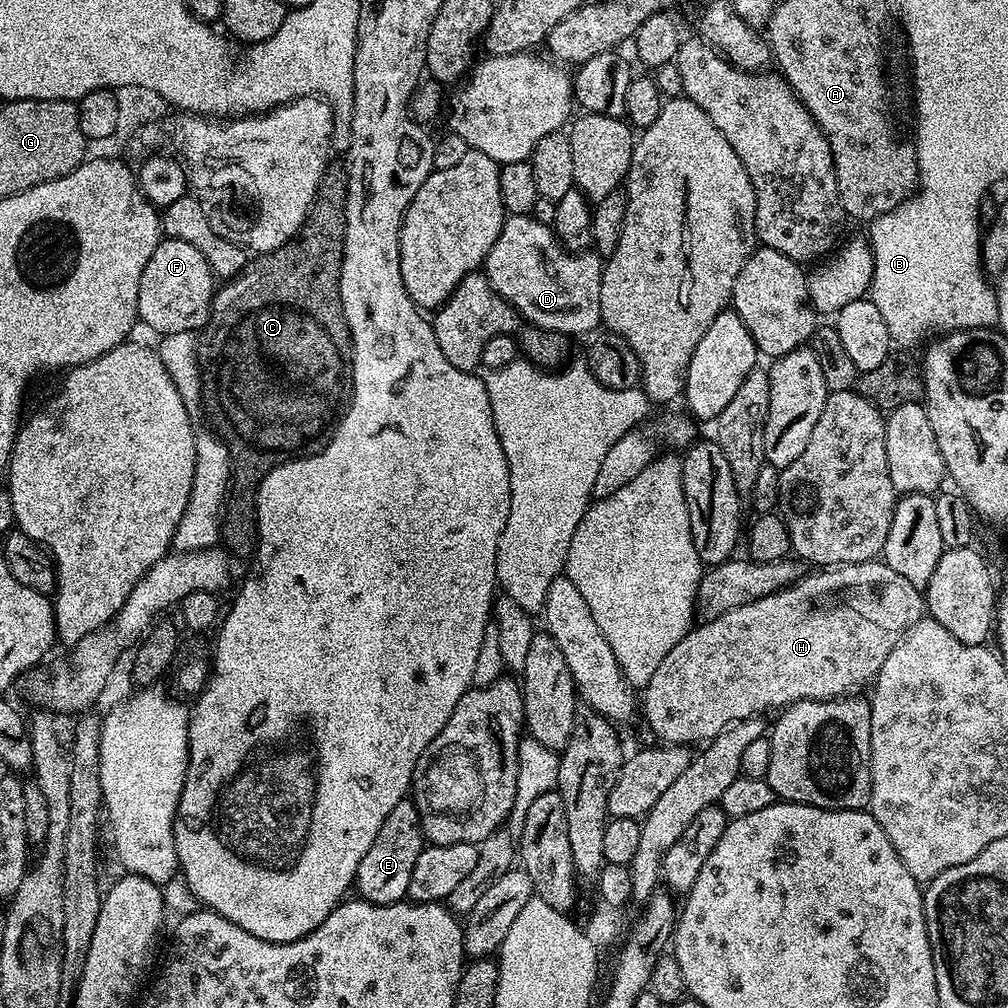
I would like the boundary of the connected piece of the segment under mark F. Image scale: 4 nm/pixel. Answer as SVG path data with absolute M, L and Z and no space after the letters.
M161 239L139 279L137 317L158 336L199 331L208 322L214 282L214 273L196 246L181 239Z

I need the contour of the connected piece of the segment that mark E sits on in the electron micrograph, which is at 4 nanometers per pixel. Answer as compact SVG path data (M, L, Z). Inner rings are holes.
M405 798L394 806L394 810L390 810L386 822L382 822L382 830L378 830L378 838L374 838L374 846L366 850L366 858L358 864L354 888L360 891L357 892L359 899L369 900L371 904L401 903L407 897L418 854L422 854L425 846L424 830L416 805Z

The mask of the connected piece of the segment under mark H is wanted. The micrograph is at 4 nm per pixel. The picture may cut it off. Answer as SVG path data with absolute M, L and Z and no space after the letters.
M867 560L861 564L828 566L823 570L813 572L816 572L813 576L801 575L800 579L789 588L782 588L766 598L758 598L753 604L738 606L718 618L697 623L692 631L684 635L682 642L678 642L678 646L670 650L670 654L662 658L658 670L654 670L650 682L642 689L642 716L644 712L643 719L656 735L657 741L665 745L696 746L699 740L710 742L719 732L726 731L739 720L751 720L757 714L764 714L760 712L768 712L771 708L783 710L790 704L797 704L800 700L834 700L859 693L875 681L878 670L882 670L882 662L890 658L890 650L894 650L894 646L898 646L898 642L905 636L908 629L913 628L925 615L925 593L915 588L910 582L906 582L902 574L894 574L894 570L890 570L890 566L883 562Z

